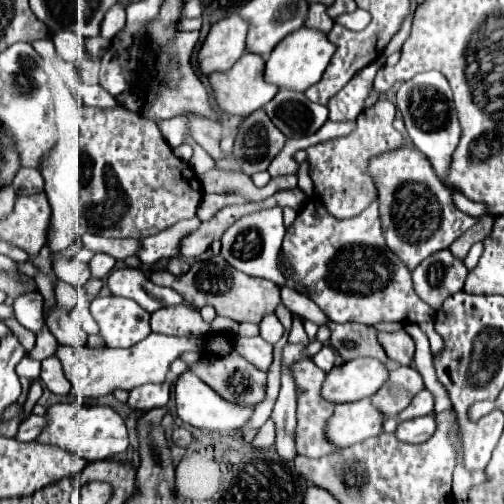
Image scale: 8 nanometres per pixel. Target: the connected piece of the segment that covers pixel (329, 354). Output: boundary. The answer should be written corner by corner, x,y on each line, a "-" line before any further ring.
323,346
323,348
321,348
321,352
313,358
313,362
315,362
321,370
329,372
329,370
335,366
335,358
337,358
335,350
331,350
331,346

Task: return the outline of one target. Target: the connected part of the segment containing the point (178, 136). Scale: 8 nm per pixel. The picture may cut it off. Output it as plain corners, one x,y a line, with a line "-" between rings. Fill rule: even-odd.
183,116
179,118
169,118
169,120
159,120
159,130
163,134
163,138
167,140
167,144
171,148
183,144
185,136
189,136
189,130
187,130
187,120

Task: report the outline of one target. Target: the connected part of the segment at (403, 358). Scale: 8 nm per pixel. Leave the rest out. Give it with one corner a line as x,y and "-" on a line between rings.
379,332
377,340
381,340
383,350
387,352
387,356
397,362
399,366
411,366
413,364
413,352
415,352
415,344
413,338
405,332

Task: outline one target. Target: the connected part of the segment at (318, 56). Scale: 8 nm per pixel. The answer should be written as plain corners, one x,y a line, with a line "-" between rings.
301,28
293,34
287,34
271,52
271,56
265,62
265,80
269,84
275,84
277,88
297,90
305,92
309,86
317,84
335,52
335,46
327,40
327,36
319,30

